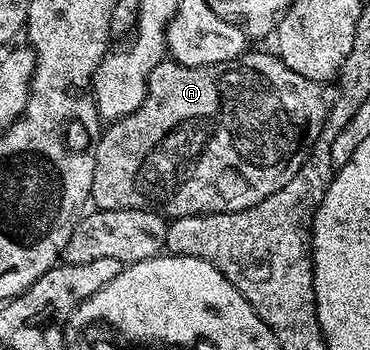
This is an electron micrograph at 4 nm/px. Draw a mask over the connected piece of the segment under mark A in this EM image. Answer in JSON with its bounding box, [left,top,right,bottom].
[90,49,334,219]

